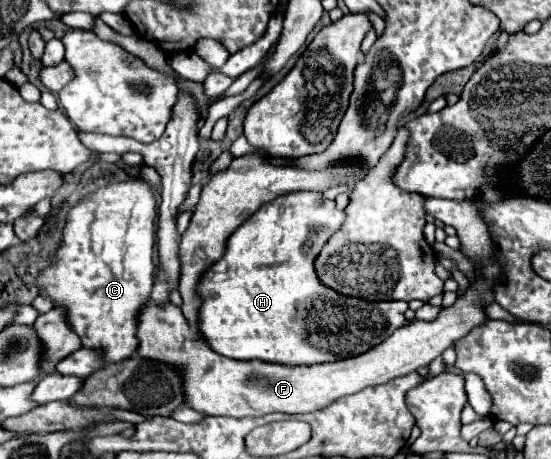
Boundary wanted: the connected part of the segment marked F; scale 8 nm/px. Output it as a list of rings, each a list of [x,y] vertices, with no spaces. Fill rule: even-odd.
[[[487,188],[481,198],[473,202],[461,202],[461,204],[449,200],[437,200],[437,198],[423,198],[425,200],[423,208],[427,214],[439,218],[443,224],[451,224],[457,230],[463,254],[473,264],[479,264],[477,274],[483,274],[483,278],[477,276],[475,282],[465,292],[465,296],[457,298],[457,304],[453,308],[447,310],[443,308],[433,322],[413,320],[409,326],[397,328],[383,344],[371,348],[361,356],[329,362],[329,364],[313,364],[313,366],[281,366],[281,364],[267,364],[259,360],[251,360],[251,362],[231,360],[207,348],[207,342],[199,338],[195,328],[185,320],[183,312],[177,306],[167,304],[159,308],[153,302],[149,302],[139,316],[141,344],[137,354],[143,356],[145,360],[165,362],[179,372],[183,380],[183,392],[185,392],[183,406],[193,408],[203,416],[231,416],[231,418],[265,416],[269,412],[287,412],[287,414],[315,412],[339,400],[341,396],[357,394],[367,386],[385,384],[397,376],[415,372],[417,368],[427,366],[433,358],[441,356],[445,348],[453,346],[457,340],[467,336],[467,332],[473,326],[479,326],[487,320],[483,306],[493,300],[491,284],[501,272],[499,266],[491,262],[493,242],[489,238],[489,230],[479,212],[481,210],[479,204],[485,200],[495,200],[497,196],[499,192],[495,192],[495,188]]]

